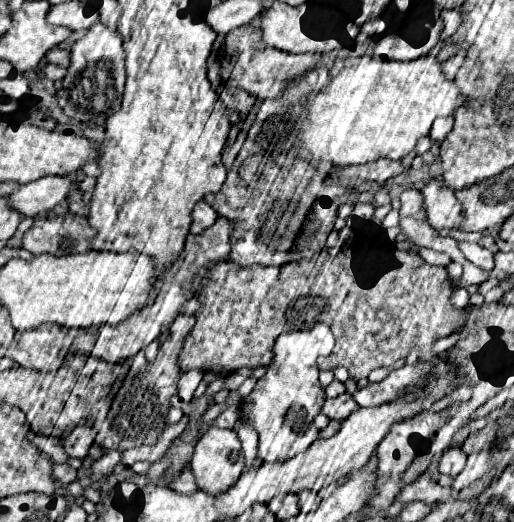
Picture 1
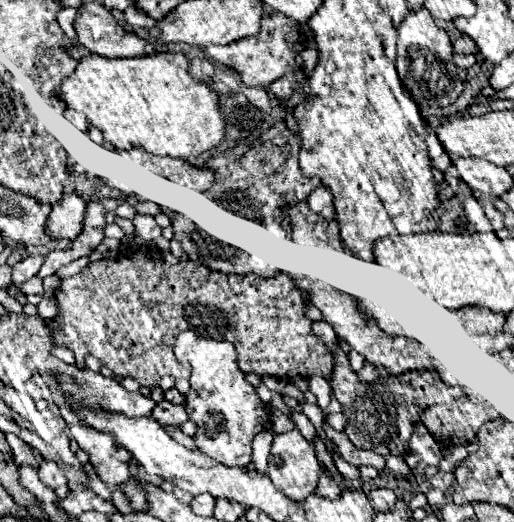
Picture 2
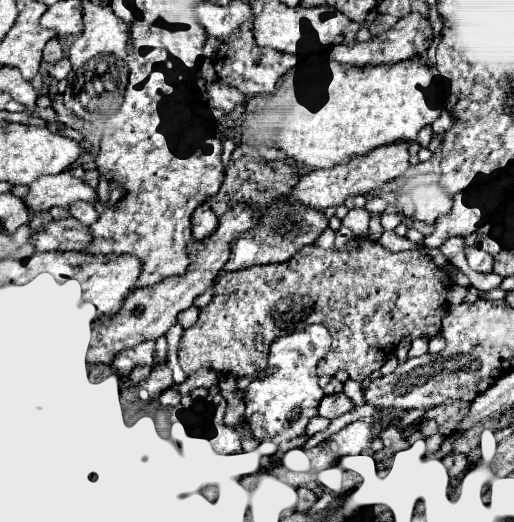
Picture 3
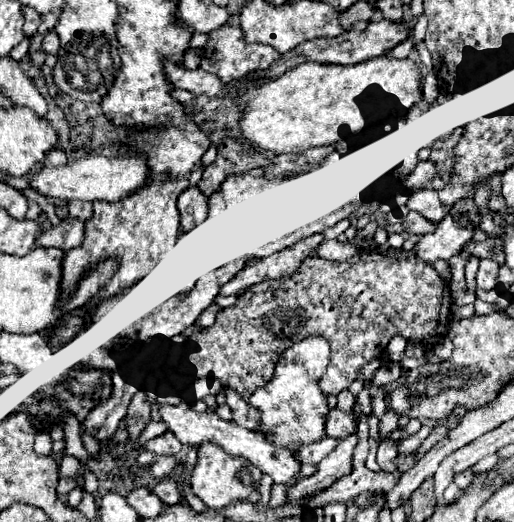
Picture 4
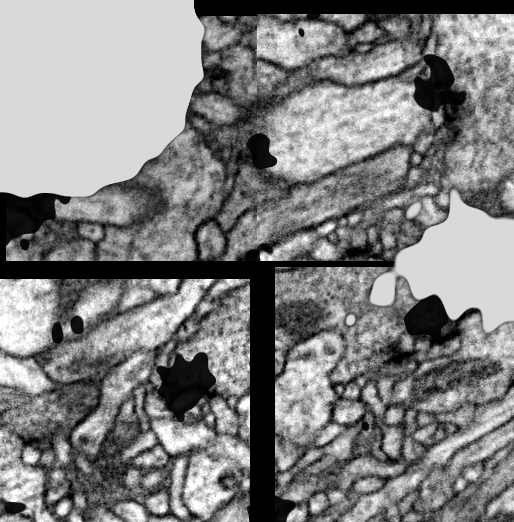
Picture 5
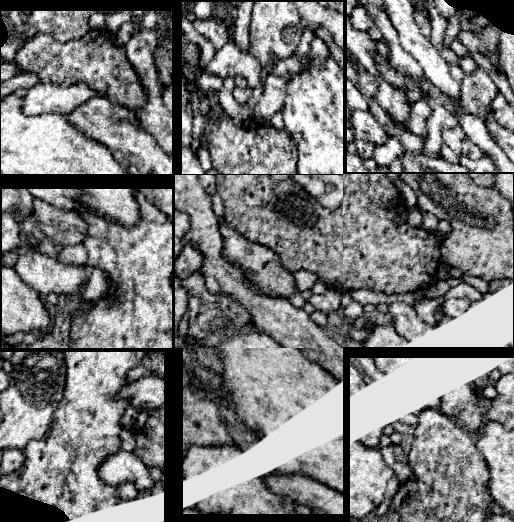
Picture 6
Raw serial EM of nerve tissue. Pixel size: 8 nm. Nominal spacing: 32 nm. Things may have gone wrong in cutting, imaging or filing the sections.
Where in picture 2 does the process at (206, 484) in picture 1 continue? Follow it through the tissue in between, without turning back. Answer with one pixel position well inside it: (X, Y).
(292, 467)

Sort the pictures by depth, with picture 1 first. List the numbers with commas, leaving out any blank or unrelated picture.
1, 2, 3, 6, 5, 4

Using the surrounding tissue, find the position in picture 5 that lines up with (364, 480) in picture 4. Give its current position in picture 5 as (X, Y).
(368, 465)

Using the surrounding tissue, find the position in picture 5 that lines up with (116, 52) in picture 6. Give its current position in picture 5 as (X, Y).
(60, 431)

